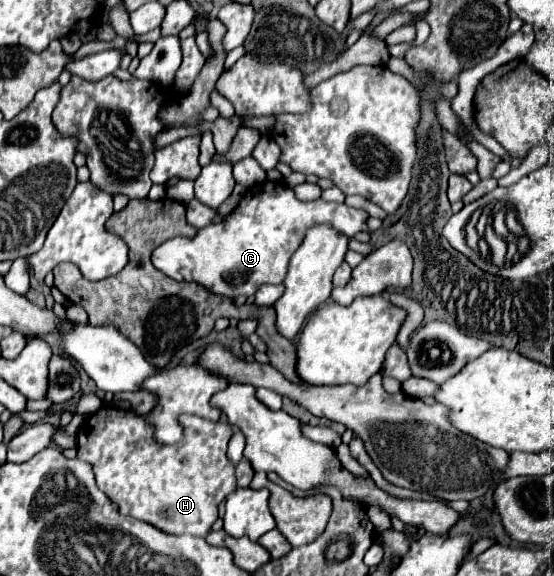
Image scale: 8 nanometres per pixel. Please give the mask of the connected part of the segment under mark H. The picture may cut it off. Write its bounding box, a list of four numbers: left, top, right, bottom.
[78,407,236,537]

